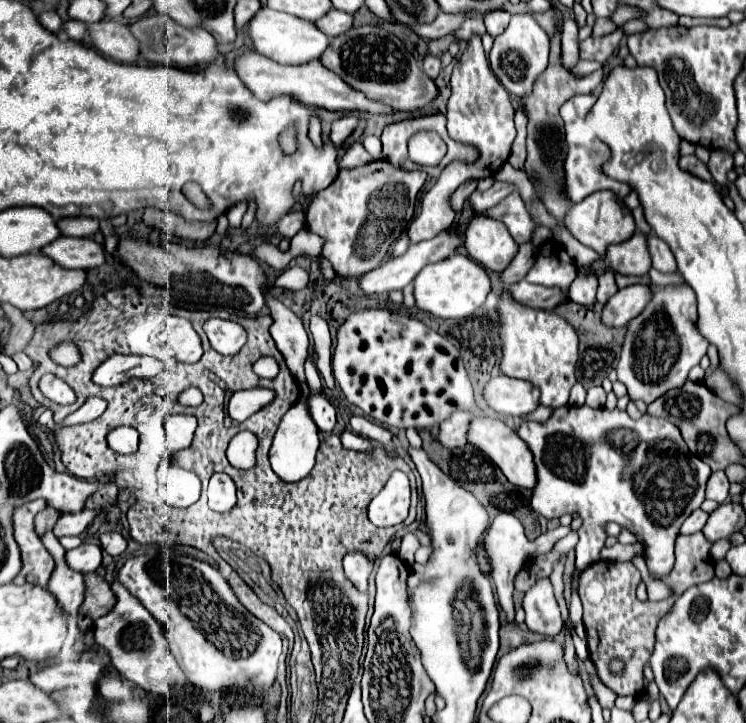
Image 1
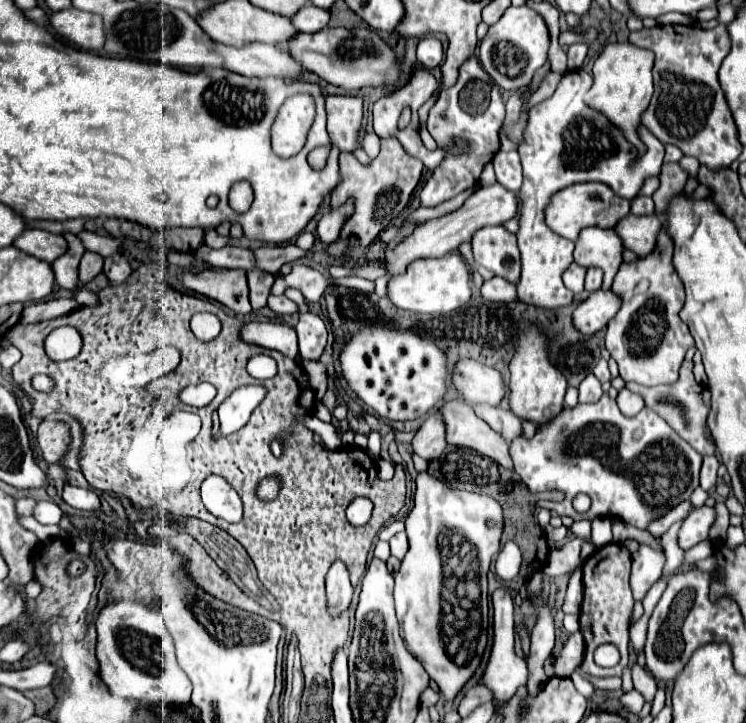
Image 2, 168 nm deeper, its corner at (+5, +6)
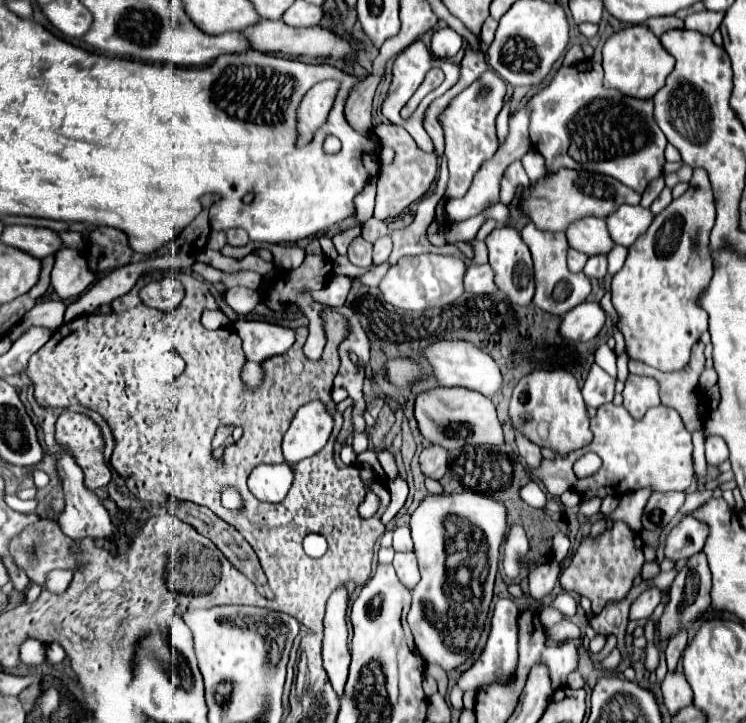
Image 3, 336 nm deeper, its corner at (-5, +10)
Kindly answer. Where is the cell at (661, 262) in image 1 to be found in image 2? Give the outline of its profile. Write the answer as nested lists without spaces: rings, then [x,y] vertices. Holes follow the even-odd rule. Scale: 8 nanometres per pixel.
[[[626,216],[622,224],[616,226],[624,248],[636,252],[638,256],[648,256],[654,252],[662,222],[658,216]]]

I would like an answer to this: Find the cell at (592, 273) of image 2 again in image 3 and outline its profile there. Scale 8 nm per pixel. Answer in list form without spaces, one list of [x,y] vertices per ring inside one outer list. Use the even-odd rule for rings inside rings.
[[[606,254],[590,256],[582,272],[584,272],[588,278],[604,278],[604,276],[606,276]]]

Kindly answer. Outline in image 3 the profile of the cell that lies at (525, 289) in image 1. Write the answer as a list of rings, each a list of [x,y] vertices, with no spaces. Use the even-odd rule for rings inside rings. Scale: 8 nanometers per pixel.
[[[470,264],[464,274],[464,290],[472,294],[490,294],[496,290],[494,274],[488,264]]]

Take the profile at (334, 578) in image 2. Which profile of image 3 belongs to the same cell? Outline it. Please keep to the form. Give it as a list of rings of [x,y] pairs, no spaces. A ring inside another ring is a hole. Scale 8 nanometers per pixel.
[[[340,586],[328,598],[324,616],[324,640],[322,640],[324,670],[338,694],[344,692],[350,666],[346,608],[348,608],[348,590],[346,586]]]

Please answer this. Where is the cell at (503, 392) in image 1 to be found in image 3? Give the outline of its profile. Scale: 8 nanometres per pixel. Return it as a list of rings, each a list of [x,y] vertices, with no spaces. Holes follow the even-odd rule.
[[[440,340],[440,342],[426,346],[422,350],[422,354],[428,360],[428,364],[432,368],[432,376],[436,378],[436,382],[440,386],[462,386],[462,388],[476,390],[484,396],[492,396],[502,384],[502,374],[500,374],[498,364],[488,354],[478,350],[472,342]]]

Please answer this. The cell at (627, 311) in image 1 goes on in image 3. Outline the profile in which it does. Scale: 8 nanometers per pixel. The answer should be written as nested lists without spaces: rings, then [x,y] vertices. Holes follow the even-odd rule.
[[[582,302],[572,312],[562,316],[558,334],[566,340],[574,342],[588,342],[596,338],[600,328],[604,326],[606,312],[596,302]]]

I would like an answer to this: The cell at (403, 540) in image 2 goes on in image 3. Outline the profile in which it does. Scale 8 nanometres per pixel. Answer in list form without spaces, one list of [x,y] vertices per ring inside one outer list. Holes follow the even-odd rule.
[[[402,526],[402,528],[394,528],[394,546],[396,552],[408,552],[412,550],[412,538],[410,538],[410,528]]]

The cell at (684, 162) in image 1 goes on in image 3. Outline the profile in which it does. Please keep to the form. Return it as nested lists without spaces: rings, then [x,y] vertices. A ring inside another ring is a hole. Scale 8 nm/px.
[[[664,188],[662,190],[662,194],[652,202],[652,206],[650,206],[650,212],[656,216],[656,214],[660,214],[668,204],[672,202],[672,194],[670,194],[670,188]]]

